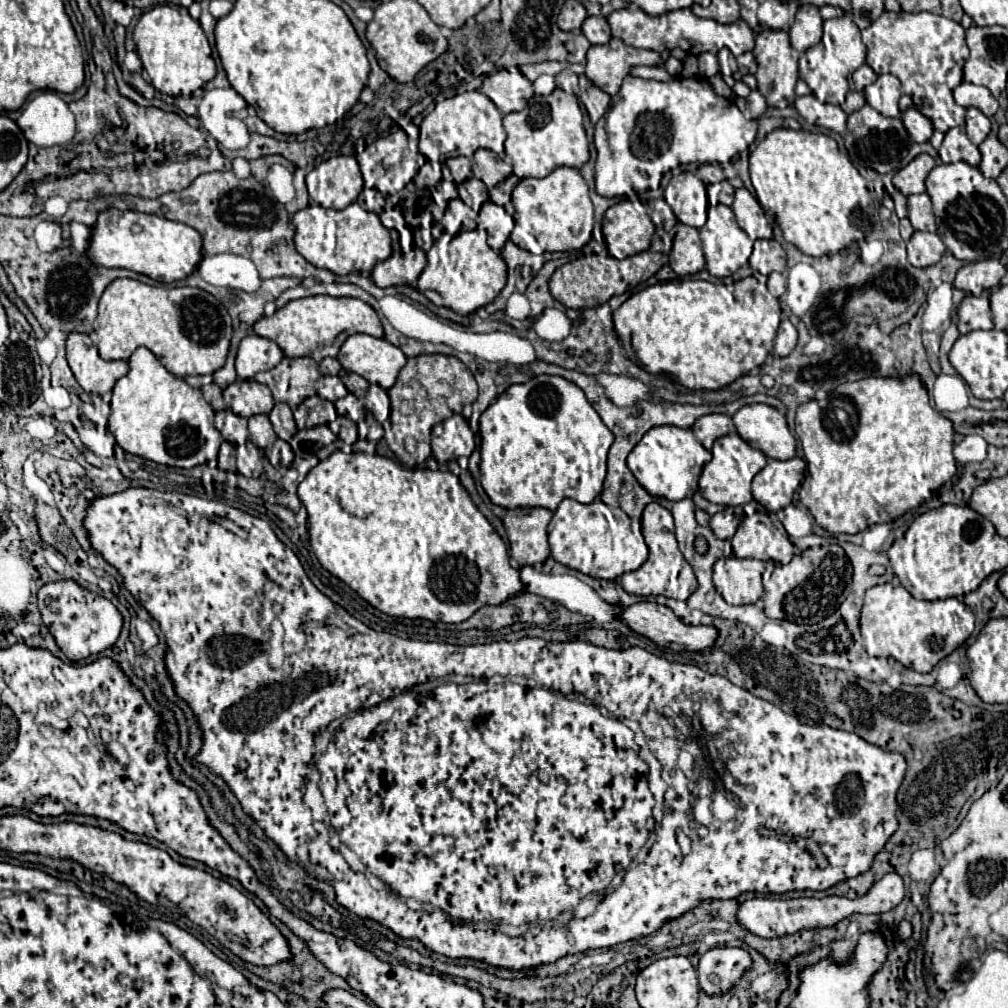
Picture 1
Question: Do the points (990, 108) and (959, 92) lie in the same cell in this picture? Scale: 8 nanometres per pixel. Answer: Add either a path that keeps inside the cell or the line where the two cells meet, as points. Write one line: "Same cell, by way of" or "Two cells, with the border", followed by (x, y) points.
Same cell, by way of (974, 96)

